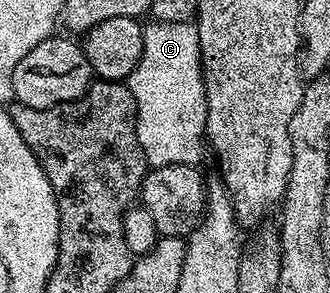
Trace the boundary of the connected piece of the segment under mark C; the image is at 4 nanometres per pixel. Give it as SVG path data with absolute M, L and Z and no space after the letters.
M152 21L149 24L144 27L142 57L126 80L136 102L138 145L142 145L142 153L152 167L165 167L166 165L190 167L199 164L200 154L206 151L204 126L208 106L204 92L204 68L200 62L198 29L192 21L186 23Z

